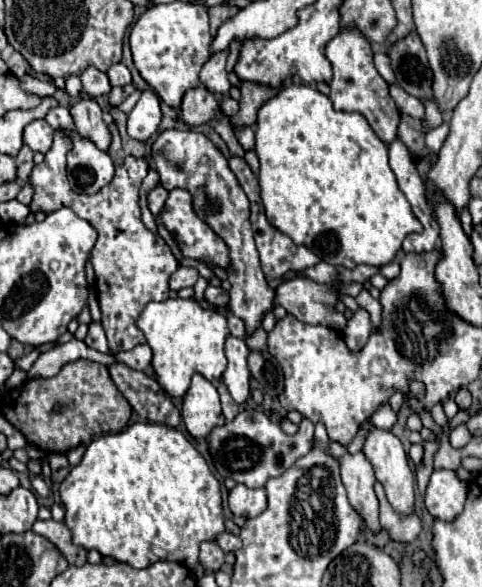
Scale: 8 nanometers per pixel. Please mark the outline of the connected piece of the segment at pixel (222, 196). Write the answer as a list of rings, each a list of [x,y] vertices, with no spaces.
[[[162,131],[152,145],[152,157],[156,169],[160,173],[160,185],[170,189],[182,187],[188,189],[194,197],[194,209],[198,215],[226,241],[230,247],[232,265],[226,269],[228,281],[232,283],[230,289],[230,311],[246,323],[246,331],[252,333],[262,323],[262,315],[272,309],[274,291],[268,287],[264,273],[260,269],[256,243],[252,237],[250,225],[250,201],[242,191],[238,179],[228,167],[226,157],[222,151],[202,133],[196,131]]]

